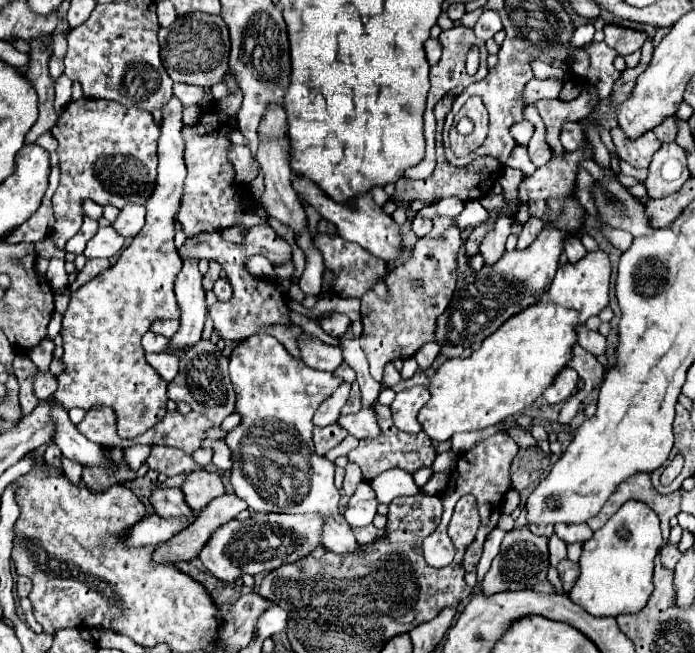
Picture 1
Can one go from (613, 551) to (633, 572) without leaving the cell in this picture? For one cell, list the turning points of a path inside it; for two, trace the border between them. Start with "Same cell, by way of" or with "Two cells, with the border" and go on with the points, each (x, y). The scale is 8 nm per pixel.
Same cell, by way of (624, 561)

